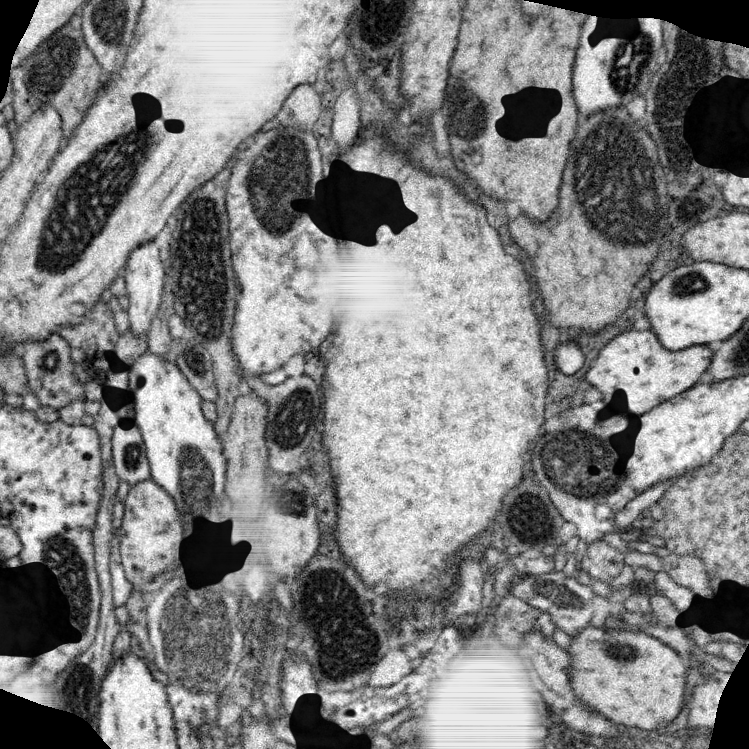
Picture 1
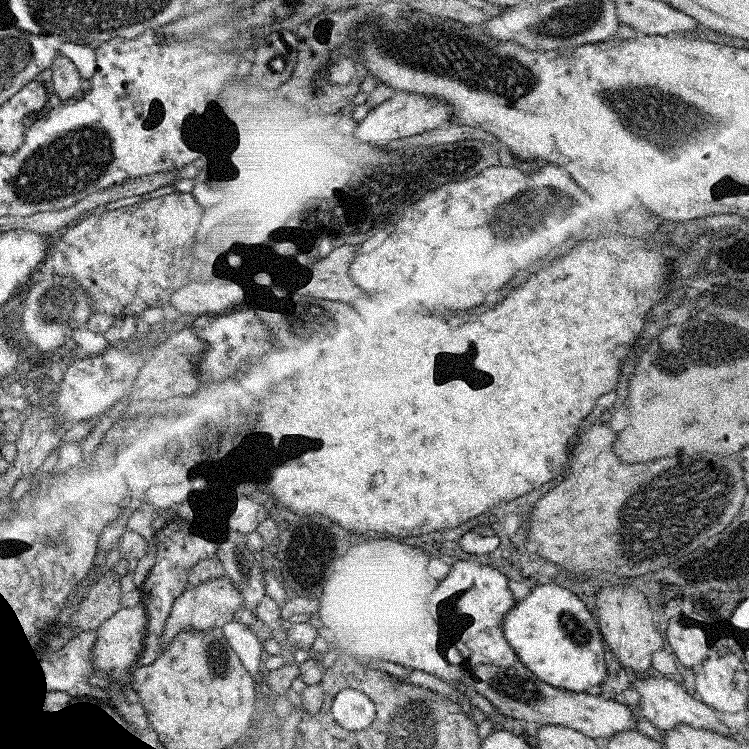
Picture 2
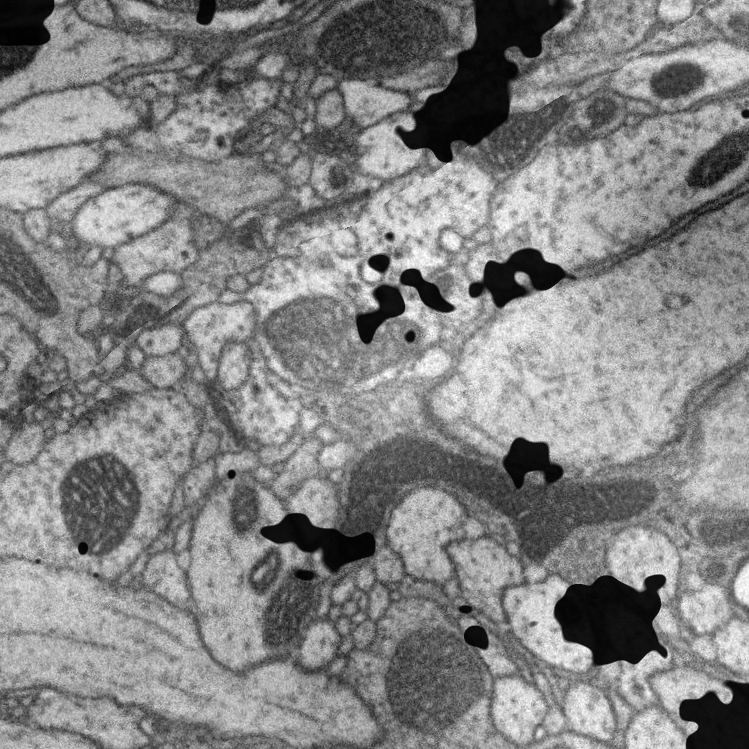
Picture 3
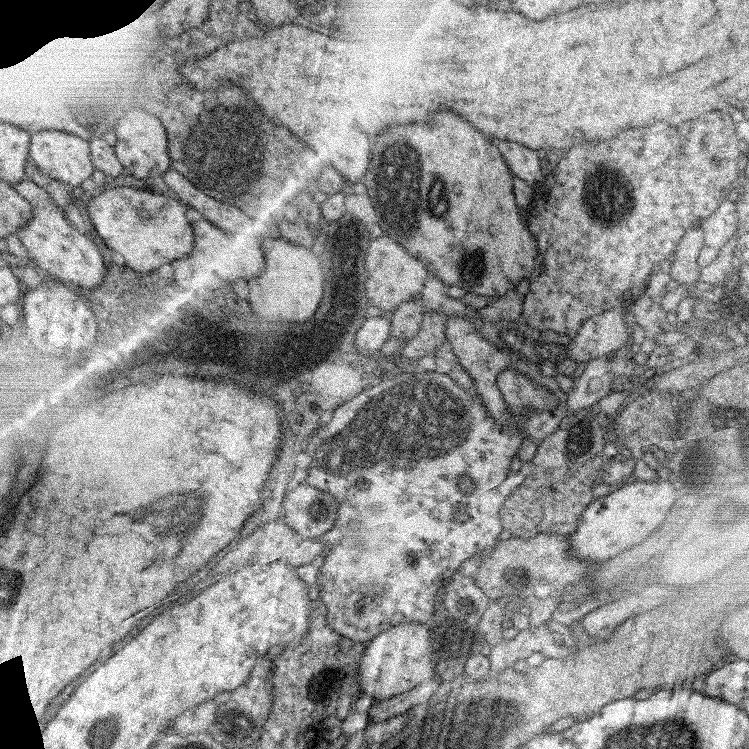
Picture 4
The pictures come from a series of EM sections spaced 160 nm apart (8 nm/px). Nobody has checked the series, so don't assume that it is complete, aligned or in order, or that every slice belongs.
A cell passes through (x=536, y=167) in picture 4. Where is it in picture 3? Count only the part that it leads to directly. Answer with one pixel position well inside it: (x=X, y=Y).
(x=162, y=574)

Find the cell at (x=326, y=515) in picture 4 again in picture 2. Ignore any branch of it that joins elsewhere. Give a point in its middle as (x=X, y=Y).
(x=298, y=321)

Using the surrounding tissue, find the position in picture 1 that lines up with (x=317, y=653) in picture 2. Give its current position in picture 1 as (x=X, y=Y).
(x=613, y=539)

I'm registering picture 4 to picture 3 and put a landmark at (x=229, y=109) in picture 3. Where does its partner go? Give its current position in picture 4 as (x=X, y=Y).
(x=595, y=628)

